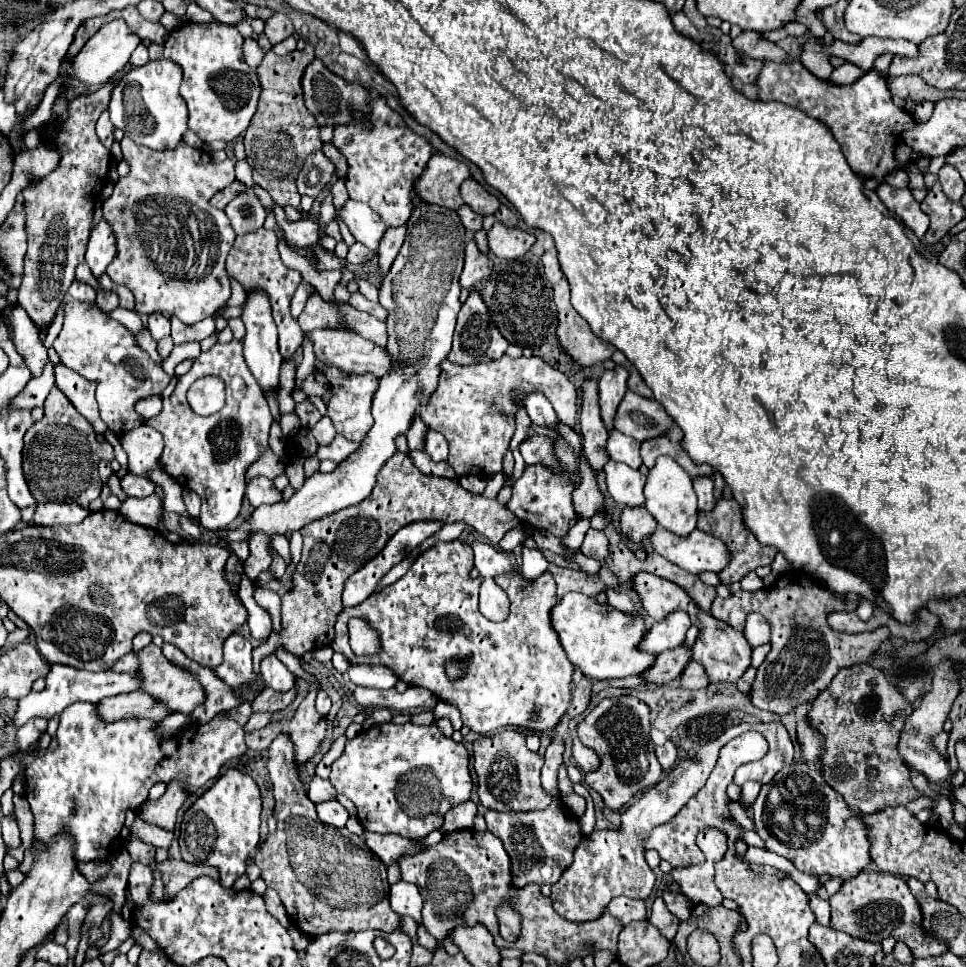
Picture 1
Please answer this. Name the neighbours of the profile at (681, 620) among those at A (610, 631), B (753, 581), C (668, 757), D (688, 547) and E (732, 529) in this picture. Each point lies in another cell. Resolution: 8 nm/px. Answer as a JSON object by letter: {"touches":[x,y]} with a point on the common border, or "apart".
{"A":{"touches":[642,640]},"B":"apart","C":"apart","D":"apart","E":"apart"}

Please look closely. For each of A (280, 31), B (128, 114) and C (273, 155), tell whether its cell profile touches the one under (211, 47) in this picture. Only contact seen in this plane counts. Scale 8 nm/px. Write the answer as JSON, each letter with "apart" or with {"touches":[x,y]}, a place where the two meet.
{"A":"apart","B":{"touches":[179,87]},"C":{"touches":[258,96]}}

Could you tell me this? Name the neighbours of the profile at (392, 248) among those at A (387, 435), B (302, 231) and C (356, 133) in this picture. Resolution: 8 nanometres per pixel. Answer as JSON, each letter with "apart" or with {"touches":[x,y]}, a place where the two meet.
{"A":{"touches":[399,251]},"B":"apart","C":{"touches":[397,227]}}

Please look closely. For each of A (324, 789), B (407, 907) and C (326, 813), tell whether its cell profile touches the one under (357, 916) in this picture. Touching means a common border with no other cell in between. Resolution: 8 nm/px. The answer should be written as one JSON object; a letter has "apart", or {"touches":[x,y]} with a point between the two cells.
{"A":{"touches":[310,799]},"B":{"touches":[390,903]},"C":{"touches":[324,822]}}

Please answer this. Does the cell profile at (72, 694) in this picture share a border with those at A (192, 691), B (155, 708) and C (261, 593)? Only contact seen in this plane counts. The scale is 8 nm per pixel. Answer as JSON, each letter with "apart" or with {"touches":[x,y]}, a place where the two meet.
{"A":{"touches":[141,678]},"B":{"touches":[118,694]},"C":"apart"}

